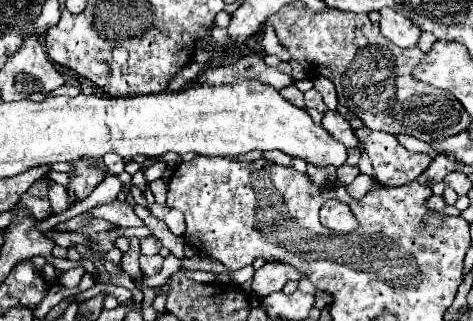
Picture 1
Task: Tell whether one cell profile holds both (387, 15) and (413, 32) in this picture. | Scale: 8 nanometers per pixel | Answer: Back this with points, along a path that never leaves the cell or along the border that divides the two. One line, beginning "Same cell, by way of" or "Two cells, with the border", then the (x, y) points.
Same cell, by way of (397, 28)

